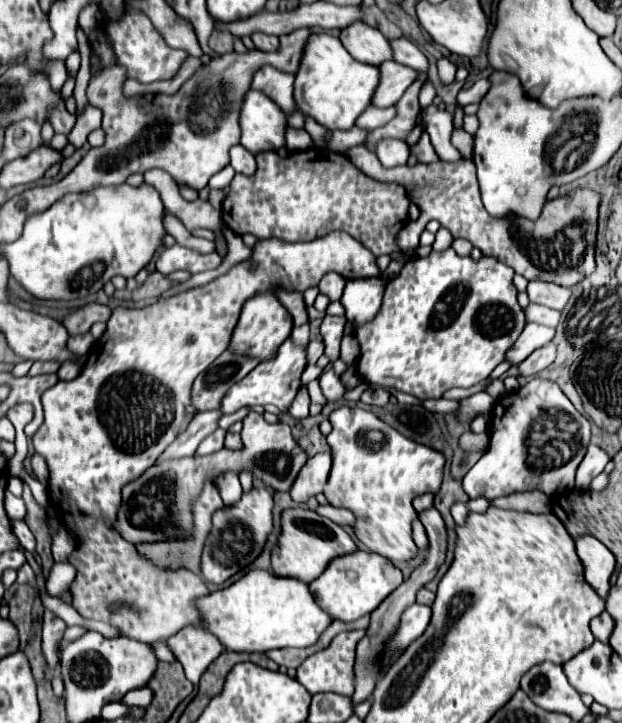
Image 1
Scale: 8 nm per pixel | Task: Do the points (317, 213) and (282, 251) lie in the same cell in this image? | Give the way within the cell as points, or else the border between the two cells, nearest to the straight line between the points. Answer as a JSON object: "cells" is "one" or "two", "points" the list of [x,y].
{"cells":"two","points":[[259,240],[277,238],[289,243],[307,242],[314,241],[335,231],[344,231],[369,249],[376,258]]}

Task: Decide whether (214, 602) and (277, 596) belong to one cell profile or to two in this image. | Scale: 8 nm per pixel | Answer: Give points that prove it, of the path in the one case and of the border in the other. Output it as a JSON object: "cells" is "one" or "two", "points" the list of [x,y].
{"cells":"one","points":[[256,615]]}

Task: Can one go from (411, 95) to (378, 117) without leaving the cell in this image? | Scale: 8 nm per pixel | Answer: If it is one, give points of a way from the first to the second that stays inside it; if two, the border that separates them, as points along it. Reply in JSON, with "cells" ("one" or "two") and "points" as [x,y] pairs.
{"cells":"two","points":[[370,132],[379,127],[384,127],[395,118],[395,115],[397,115],[397,108],[395,106]]}

